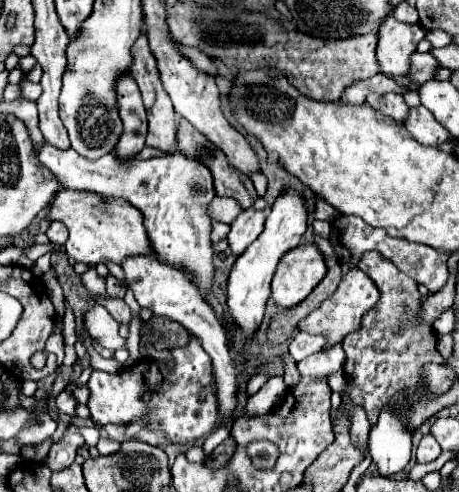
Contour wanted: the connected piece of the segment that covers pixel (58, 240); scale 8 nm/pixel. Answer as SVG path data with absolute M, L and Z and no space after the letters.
M54 221L54 223L50 223L50 227L48 227L46 235L48 235L50 243L64 245L64 243L66 243L66 239L68 239L68 229L66 229L66 225L64 225L64 223Z

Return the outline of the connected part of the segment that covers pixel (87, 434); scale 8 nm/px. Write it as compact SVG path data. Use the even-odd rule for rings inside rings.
M80 427L80 435L82 435L82 439L86 441L88 447L96 447L96 443L100 439L100 433L98 433L96 427Z

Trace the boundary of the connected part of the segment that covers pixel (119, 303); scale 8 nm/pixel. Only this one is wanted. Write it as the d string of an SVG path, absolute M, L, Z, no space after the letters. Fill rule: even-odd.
M96 297L96 303L108 309L108 313L118 321L118 323L130 323L132 321L132 311L122 299L110 299L110 297Z

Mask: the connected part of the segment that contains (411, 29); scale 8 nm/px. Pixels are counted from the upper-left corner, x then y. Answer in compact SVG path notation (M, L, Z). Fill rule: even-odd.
M386 17L378 31L378 61L380 71L392 77L406 77L410 55L424 39L426 31L420 25L404 25L394 17Z

